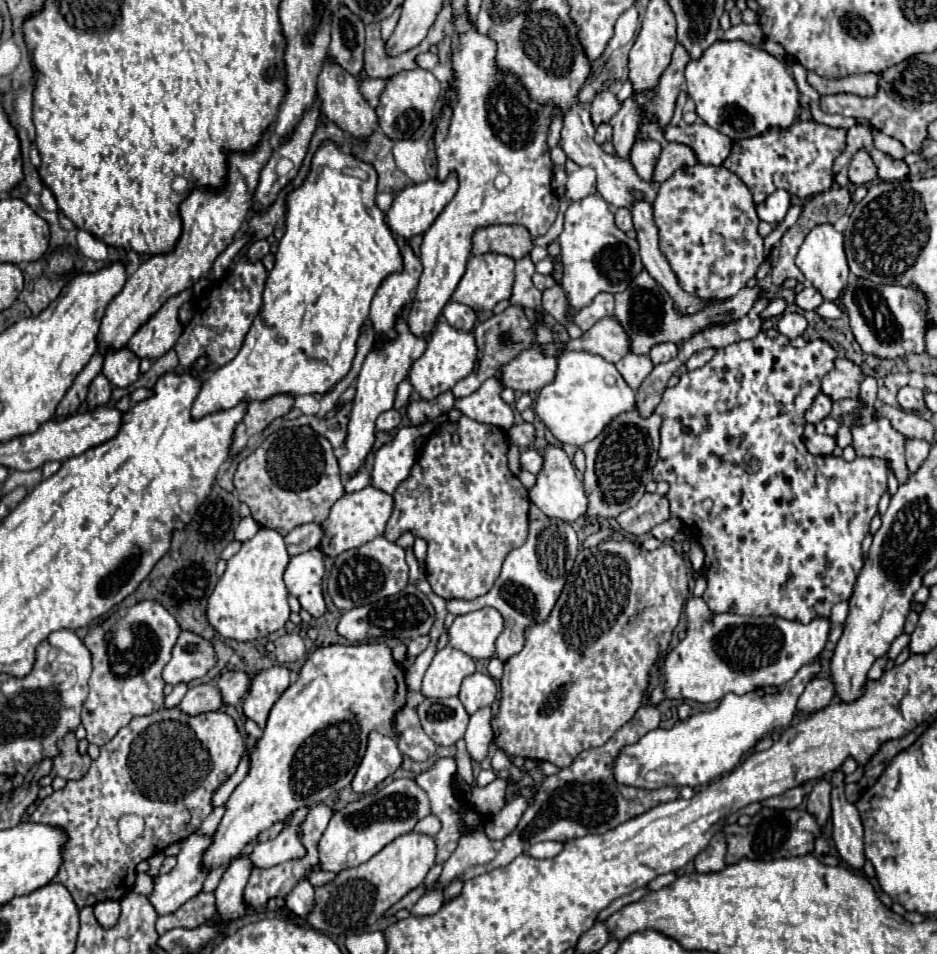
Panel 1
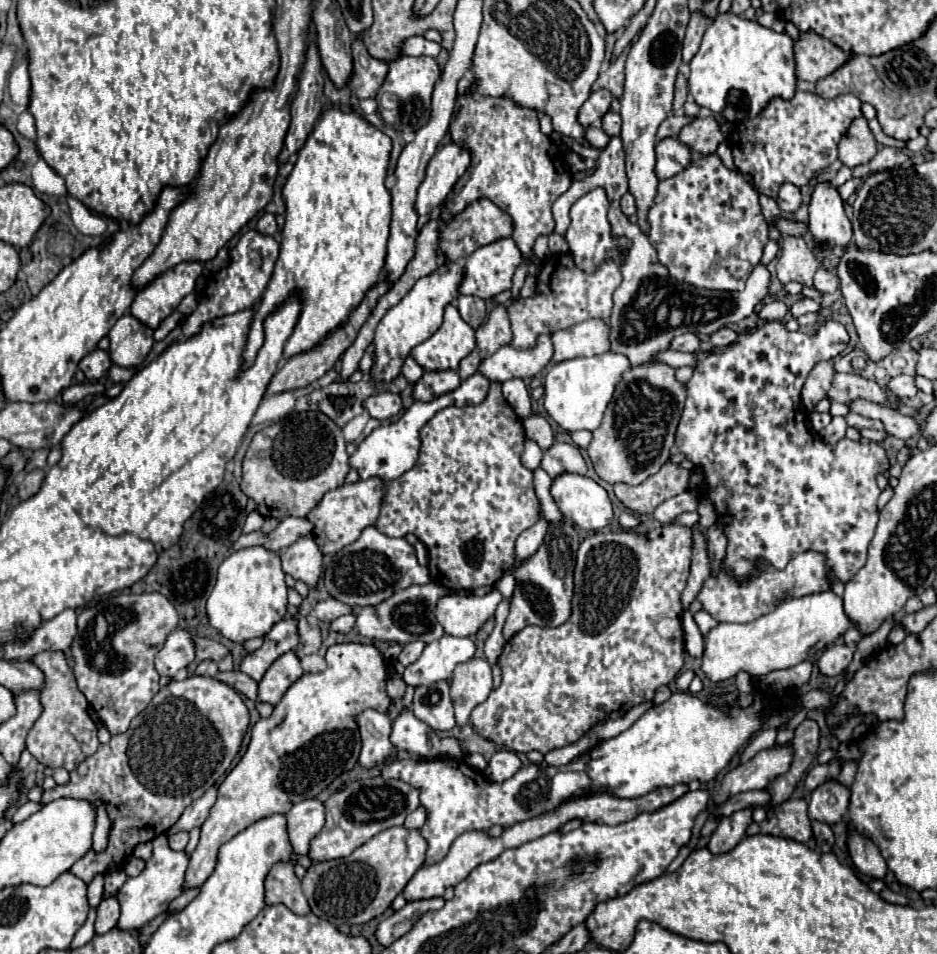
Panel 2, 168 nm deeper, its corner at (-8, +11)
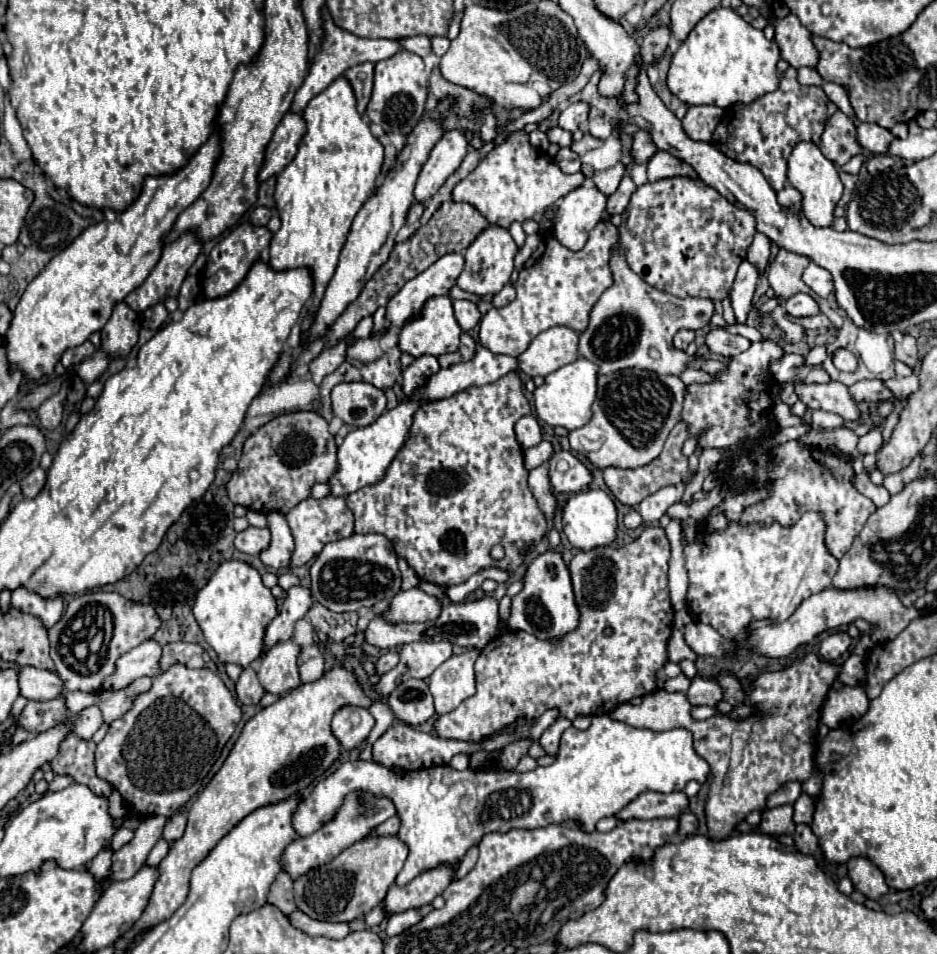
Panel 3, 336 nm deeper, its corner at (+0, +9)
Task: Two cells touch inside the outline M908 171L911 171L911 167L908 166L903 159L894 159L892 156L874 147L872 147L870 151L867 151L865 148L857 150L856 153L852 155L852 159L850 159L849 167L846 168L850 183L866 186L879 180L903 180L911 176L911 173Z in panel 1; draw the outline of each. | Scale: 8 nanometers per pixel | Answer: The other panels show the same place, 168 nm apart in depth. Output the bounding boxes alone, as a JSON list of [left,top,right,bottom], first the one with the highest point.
[[870,147,911,181],[846,148,879,185]]

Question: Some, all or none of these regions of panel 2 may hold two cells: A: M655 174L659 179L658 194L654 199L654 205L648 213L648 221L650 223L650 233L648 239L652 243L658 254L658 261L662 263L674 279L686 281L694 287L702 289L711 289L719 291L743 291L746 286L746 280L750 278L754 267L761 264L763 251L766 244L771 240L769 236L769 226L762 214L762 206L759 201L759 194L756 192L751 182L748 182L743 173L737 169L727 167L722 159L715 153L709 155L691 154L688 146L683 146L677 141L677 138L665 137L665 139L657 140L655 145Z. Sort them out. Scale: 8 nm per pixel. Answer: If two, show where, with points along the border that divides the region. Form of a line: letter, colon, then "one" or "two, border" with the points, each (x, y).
A: two, border (693, 154), (684, 168), (672, 176), (659, 180)

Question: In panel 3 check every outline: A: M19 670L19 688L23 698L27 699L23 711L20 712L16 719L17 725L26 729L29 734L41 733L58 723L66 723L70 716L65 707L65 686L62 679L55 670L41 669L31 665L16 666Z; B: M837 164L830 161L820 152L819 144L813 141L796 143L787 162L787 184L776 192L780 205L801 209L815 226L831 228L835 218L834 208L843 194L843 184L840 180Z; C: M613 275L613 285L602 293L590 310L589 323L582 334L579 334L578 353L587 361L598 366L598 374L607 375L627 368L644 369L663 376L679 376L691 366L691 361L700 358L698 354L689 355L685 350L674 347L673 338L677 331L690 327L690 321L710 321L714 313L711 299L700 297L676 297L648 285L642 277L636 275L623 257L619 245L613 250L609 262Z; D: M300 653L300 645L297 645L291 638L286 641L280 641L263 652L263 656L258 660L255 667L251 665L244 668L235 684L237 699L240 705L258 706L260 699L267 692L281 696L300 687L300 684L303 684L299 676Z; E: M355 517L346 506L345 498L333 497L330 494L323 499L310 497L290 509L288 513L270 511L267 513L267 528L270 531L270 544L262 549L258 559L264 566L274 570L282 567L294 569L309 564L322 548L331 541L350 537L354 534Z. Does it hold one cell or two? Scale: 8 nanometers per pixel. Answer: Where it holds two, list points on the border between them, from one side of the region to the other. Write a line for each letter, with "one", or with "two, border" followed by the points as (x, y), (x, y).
A: two, border (62, 696), (56, 696), (49, 700), (27, 700)
B: two, border (788, 183), (801, 194), (801, 208)
C: one
D: two, border (255, 666), (258, 681), (267, 691)
E: two, border (285, 514), (284, 518), (293, 539), (289, 567)

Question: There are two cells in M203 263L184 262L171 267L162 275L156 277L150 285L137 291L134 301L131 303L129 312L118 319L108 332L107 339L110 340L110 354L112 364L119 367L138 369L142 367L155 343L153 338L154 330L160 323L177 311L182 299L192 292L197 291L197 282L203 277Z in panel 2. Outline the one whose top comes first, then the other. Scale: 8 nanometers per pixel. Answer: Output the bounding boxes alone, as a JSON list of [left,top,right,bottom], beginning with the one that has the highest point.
[[128,262,203,330],[108,314,155,369]]

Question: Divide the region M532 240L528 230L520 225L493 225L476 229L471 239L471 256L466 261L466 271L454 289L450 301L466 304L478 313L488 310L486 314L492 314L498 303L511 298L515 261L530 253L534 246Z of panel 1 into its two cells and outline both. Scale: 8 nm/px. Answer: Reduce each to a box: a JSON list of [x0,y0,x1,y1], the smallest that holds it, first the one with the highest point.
[[471,225,534,261],[450,252,515,314]]

